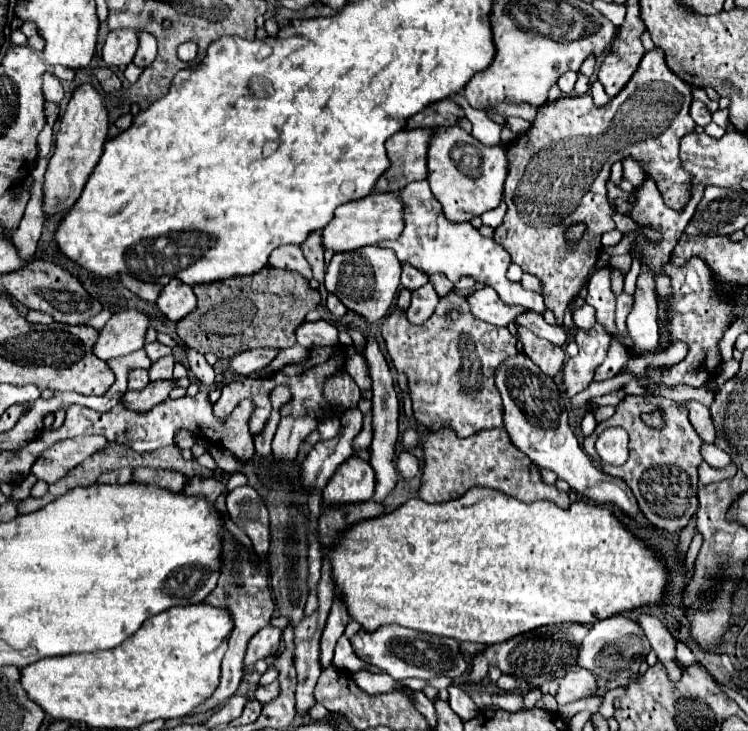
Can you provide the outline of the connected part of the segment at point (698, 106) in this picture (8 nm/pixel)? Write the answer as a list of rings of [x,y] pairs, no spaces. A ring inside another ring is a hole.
[[[693,101],[693,105],[691,105],[691,117],[693,117],[693,121],[695,121],[697,125],[705,127],[705,125],[711,121],[711,111],[707,109],[705,103]]]

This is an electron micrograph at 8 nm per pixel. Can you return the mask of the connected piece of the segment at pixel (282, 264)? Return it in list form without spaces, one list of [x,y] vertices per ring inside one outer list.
[[[285,245],[285,247],[277,247],[271,257],[269,257],[269,265],[277,267],[277,269],[289,269],[289,271],[297,271],[303,277],[307,277],[310,281],[310,287],[317,289],[320,285],[318,281],[311,275],[311,267],[307,263],[307,259],[303,257],[301,249],[297,245]]]

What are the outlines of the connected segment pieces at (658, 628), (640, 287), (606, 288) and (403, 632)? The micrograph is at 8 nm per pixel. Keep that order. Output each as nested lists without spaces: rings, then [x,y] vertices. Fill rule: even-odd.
[[[641,615],[641,627],[643,627],[645,637],[649,639],[651,647],[657,651],[659,661],[667,667],[669,679],[677,681],[681,677],[681,667],[673,661],[673,657],[675,657],[675,643],[677,641],[667,631],[667,627],[653,615]]]
[[[641,265],[633,294],[634,303],[626,319],[628,332],[635,339],[635,351],[653,353],[659,343],[659,323],[653,291],[653,273]]]
[[[601,268],[596,271],[587,285],[585,301],[595,307],[595,319],[603,325],[603,329],[623,343],[627,349],[633,349],[633,339],[629,335],[621,335],[615,325],[615,295],[611,291],[610,269]]]
[[[383,625],[373,633],[359,629],[359,633],[351,639],[351,645],[359,659],[379,667],[383,673],[391,675],[397,681],[409,679],[409,677],[429,681],[429,679],[443,677],[443,675],[451,677],[451,679],[459,679],[469,671],[469,663],[467,663],[463,651],[459,649],[459,645],[461,645],[459,641],[413,631],[413,629],[407,629],[401,625]]]

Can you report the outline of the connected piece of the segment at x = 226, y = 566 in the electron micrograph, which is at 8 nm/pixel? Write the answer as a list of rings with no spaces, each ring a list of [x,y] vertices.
[[[231,533],[225,535],[225,545],[223,545],[223,557],[221,559],[223,559],[223,571],[221,571],[217,589],[205,599],[205,603],[213,605],[213,607],[227,609],[233,615],[235,627],[233,627],[231,637],[229,637],[229,649],[227,649],[227,653],[223,657],[223,663],[221,663],[221,683],[219,683],[217,691],[213,693],[213,697],[209,697],[209,701],[203,701],[203,705],[193,709],[193,713],[189,713],[189,715],[201,715],[201,713],[209,711],[209,709],[217,707],[219,703],[227,701],[237,691],[237,687],[241,683],[243,657],[245,657],[247,643],[257,631],[261,631],[263,627],[267,627],[271,623],[271,617],[273,617],[273,611],[275,611],[275,603],[273,603],[271,591],[269,591],[269,585],[267,585],[267,565],[259,563],[259,569],[253,567],[251,561],[249,561],[247,549]]]

